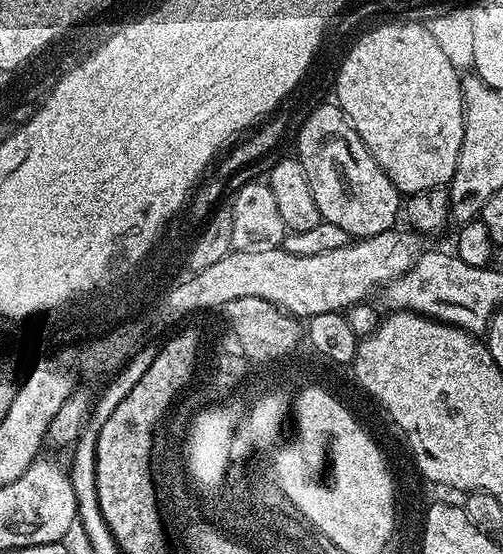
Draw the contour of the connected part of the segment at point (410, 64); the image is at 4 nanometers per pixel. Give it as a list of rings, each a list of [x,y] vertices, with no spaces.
[[[389,22],[386,26],[377,26],[374,30],[366,29],[348,47],[348,53],[339,63],[335,71],[335,79],[337,78],[337,98],[336,105],[341,107],[344,114],[349,117],[349,123],[355,128],[355,132],[359,132],[359,136],[363,140],[363,144],[367,148],[367,152],[371,152],[371,156],[379,164],[379,168],[383,168],[383,172],[391,180],[391,184],[395,184],[395,188],[400,190],[402,195],[408,196],[418,194],[424,190],[439,190],[448,187],[453,181],[453,173],[457,167],[459,160],[459,148],[463,144],[463,124],[465,123],[465,99],[461,96],[461,80],[462,75],[447,60],[446,53],[439,48],[438,43],[433,39],[431,33],[425,24],[420,22]]]

